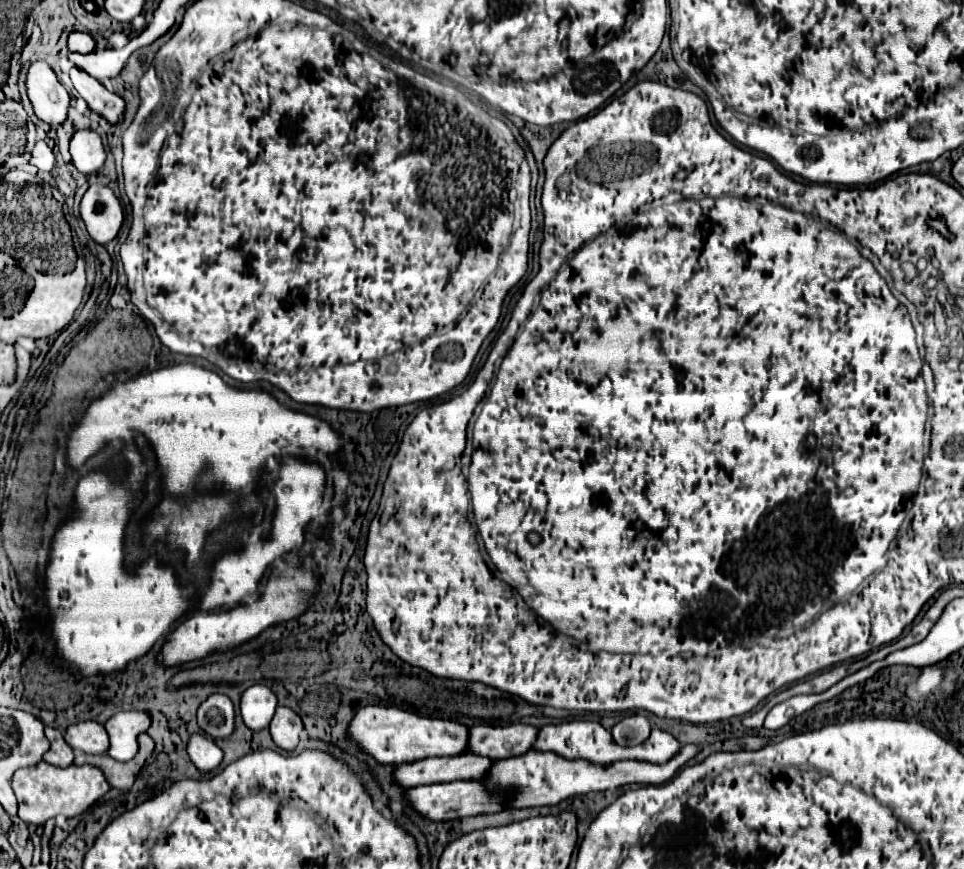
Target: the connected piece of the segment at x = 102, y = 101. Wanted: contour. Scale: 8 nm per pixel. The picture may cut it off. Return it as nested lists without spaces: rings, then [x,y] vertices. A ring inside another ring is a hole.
[[[77,67],[69,71],[69,77],[73,83],[73,91],[79,93],[95,113],[103,115],[111,125],[123,119],[125,101],[119,95],[107,91],[97,79],[91,79],[87,73],[79,71]]]

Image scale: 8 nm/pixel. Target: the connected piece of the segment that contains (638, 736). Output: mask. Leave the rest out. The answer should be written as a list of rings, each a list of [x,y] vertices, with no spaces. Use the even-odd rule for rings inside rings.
[[[643,715],[625,717],[611,731],[613,741],[619,745],[625,745],[625,747],[643,743],[649,737],[649,733],[651,733],[651,725],[649,725],[647,717],[643,717]]]

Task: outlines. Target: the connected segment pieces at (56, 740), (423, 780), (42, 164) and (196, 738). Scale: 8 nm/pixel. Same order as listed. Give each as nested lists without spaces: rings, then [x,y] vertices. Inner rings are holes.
[[[45,727],[45,735],[51,741],[51,749],[45,753],[45,761],[57,767],[69,767],[73,763],[73,749],[65,743],[61,731],[53,727]]]
[[[463,753],[455,757],[433,757],[415,763],[403,763],[395,769],[395,781],[403,787],[473,781],[483,779],[495,761],[479,757],[477,753]]]
[[[37,141],[35,147],[31,149],[31,165],[45,173],[51,173],[51,169],[55,167],[55,155],[45,141]]]
[[[193,733],[189,737],[187,753],[189,753],[191,761],[197,765],[197,769],[203,773],[213,771],[223,759],[223,751],[217,747],[217,743],[203,733]]]

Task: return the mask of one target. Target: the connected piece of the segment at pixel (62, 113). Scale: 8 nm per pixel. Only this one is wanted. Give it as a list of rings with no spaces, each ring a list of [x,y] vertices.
[[[35,61],[27,71],[27,95],[35,115],[47,125],[63,125],[67,121],[69,93],[59,83],[45,61]]]

